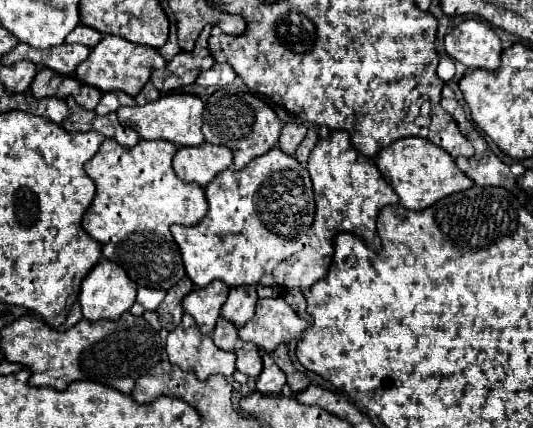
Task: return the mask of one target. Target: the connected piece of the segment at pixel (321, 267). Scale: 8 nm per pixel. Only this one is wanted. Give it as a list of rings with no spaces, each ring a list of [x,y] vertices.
[[[333,130],[329,132],[329,136],[321,138],[309,156],[307,170],[311,174],[315,190],[315,222],[309,228],[309,246],[305,246],[295,256],[289,256],[273,270],[277,286],[287,290],[307,290],[327,274],[327,268],[333,260],[333,238],[337,234],[351,232],[365,240],[367,246],[375,246],[375,220],[379,210],[387,204],[399,202],[399,196],[395,196],[395,190],[387,184],[375,162],[367,160],[367,156],[363,156],[361,152],[355,152],[347,132]]]

